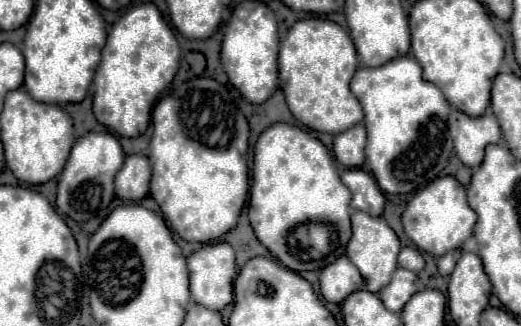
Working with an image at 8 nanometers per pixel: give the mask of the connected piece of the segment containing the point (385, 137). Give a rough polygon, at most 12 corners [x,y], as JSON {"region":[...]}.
{"region":[[404,55],[360,67],[366,159],[398,195],[452,155],[450,107]]}

